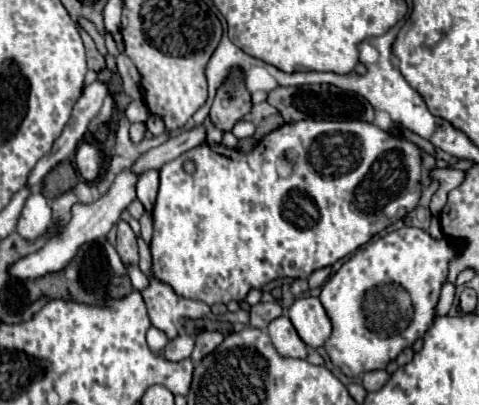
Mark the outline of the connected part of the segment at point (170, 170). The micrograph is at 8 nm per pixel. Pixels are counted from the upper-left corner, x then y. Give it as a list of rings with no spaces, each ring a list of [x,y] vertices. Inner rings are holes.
[[[302,119],[302,121],[296,121],[296,123],[284,123],[284,125],[280,125],[278,129],[270,131],[262,141],[258,141],[258,145],[256,145],[250,153],[242,153],[242,151],[236,151],[236,149],[228,149],[228,147],[224,147],[224,145],[206,145],[206,143],[204,143],[202,147],[194,147],[194,151],[186,151],[186,155],[180,155],[178,159],[166,163],[166,165],[160,169],[160,191],[158,191],[158,199],[156,199],[156,203],[154,203],[154,211],[152,211],[152,219],[154,219],[154,235],[152,235],[152,245],[150,245],[150,251],[152,251],[152,275],[154,275],[156,279],[162,279],[164,283],[170,283],[170,287],[174,287],[174,291],[178,291],[178,295],[182,295],[182,297],[186,297],[186,299],[202,301],[202,303],[206,303],[206,305],[230,303],[232,299],[234,299],[234,301],[244,301],[250,289],[262,289],[266,283],[270,283],[270,281],[274,281],[274,279],[282,279],[282,277],[308,279],[312,271],[322,269],[322,267],[332,267],[336,261],[340,261],[340,259],[344,259],[346,255],[354,253],[358,247],[362,247],[364,243],[368,243],[374,235],[378,235],[384,227],[388,227],[388,225],[400,221],[406,213],[410,213],[410,211],[418,205],[420,193],[422,193],[422,189],[420,189],[420,163],[422,163],[422,151],[420,151],[418,145],[406,141],[404,137],[396,137],[396,135],[392,135],[392,133],[388,133],[388,131],[384,131],[384,129],[380,129],[380,127],[376,127],[374,123],[366,123],[366,121],[314,121],[314,119]],[[188,159],[192,159],[192,161],[194,161],[194,167],[196,167],[192,173],[186,173],[186,171],[184,171],[184,161],[188,161]],[[278,167],[290,167],[290,173],[284,175],[284,177],[280,177],[280,175],[278,175]]]

